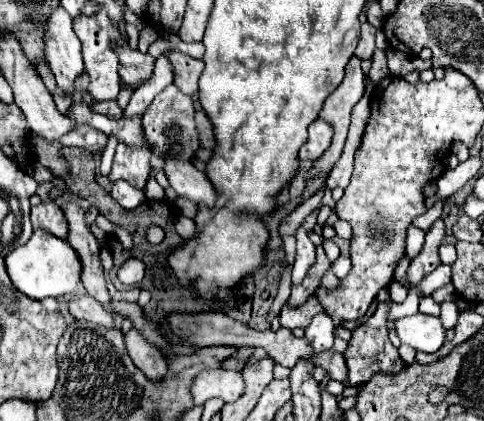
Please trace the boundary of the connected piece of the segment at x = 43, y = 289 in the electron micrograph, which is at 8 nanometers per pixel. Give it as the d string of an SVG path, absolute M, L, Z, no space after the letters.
M37 229L33 231L33 237L21 245L21 247L15 247L7 257L5 257L5 265L7 265L7 273L11 277L11 283L17 291L21 291L23 295L31 297L31 299L45 299L45 295L49 297L61 297L61 295L71 295L71 293L77 293L79 289L79 283L81 283L81 263L79 263L79 257L77 253L71 249L71 245L43 229Z

